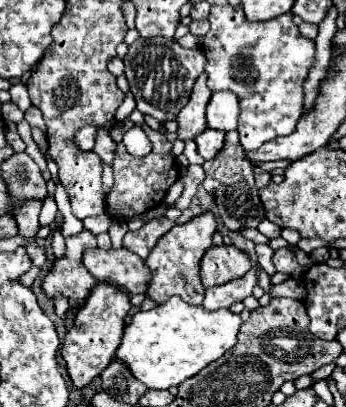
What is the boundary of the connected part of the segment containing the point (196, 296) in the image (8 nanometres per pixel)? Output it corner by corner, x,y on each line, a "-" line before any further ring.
205,212
187,224
175,224
165,236
161,236
155,248
145,258
145,266
151,270
153,278
149,282
147,296
157,304
167,302
171,296
183,298
187,304
201,304
205,296
205,288
199,278
199,262
203,254
211,248
211,236
215,234
217,222
211,212

